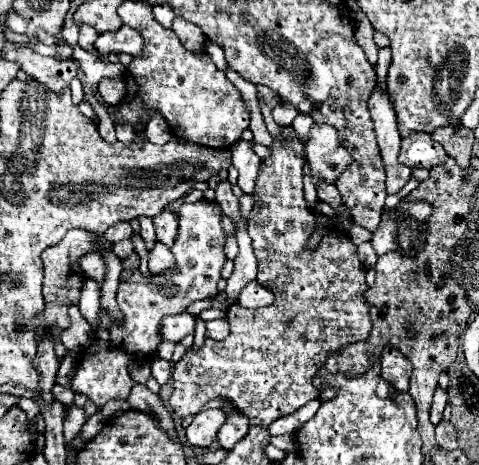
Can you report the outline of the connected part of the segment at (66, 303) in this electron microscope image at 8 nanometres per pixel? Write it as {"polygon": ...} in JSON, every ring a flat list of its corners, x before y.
{"polygon":[[74,228,74,230,66,232,66,236,56,246,50,246,50,248,46,248,42,252,44,300,46,300,46,306,44,306,44,312,36,316,36,324,42,324,44,328,58,326,62,330,66,330,70,326,68,308,70,306,78,306,80,290,82,290,84,280,86,280,86,276,84,276,84,272,80,268,80,258,90,254,90,252,100,252,100,250,112,250,112,242,108,242,104,236,98,236,94,232]]}

